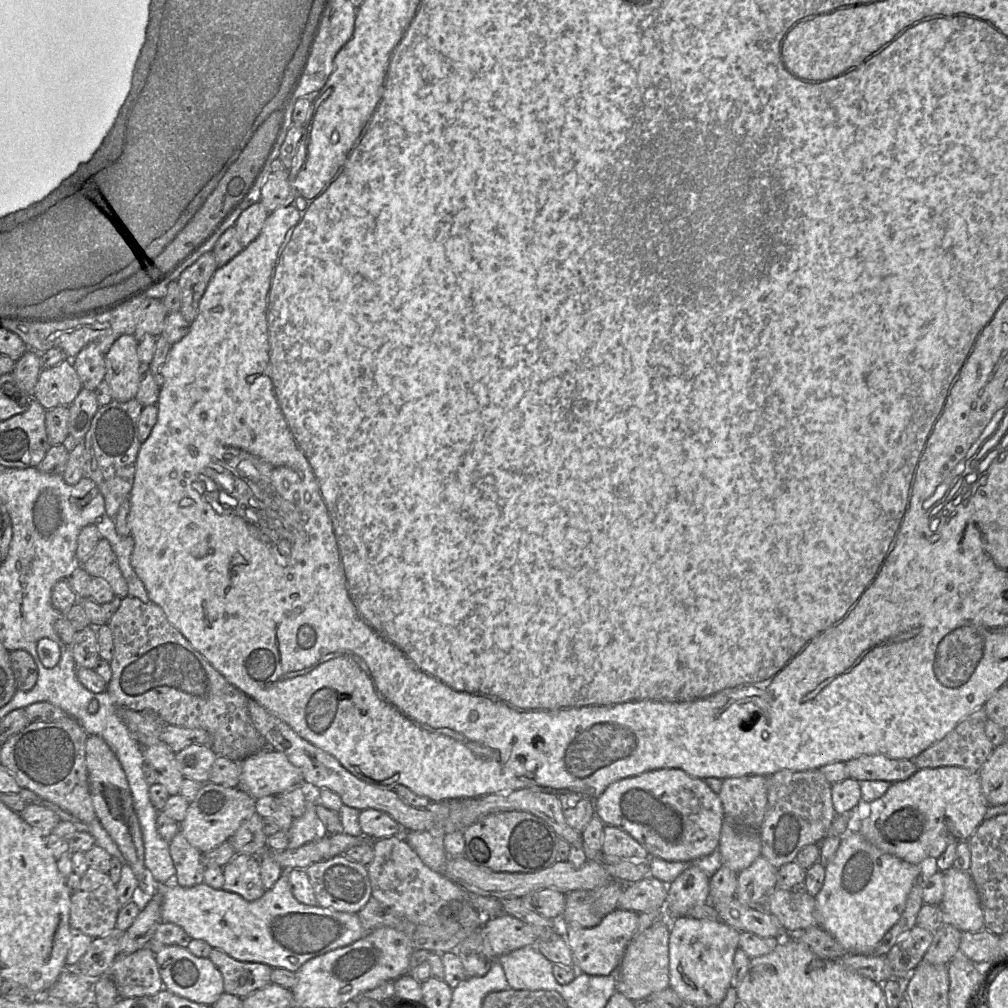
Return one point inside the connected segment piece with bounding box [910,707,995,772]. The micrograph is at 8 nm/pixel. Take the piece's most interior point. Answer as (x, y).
(967, 745)

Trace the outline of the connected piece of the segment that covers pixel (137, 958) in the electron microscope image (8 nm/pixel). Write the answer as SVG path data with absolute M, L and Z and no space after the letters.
M148 947L141 948L124 957L117 957L106 975L111 978L120 997L123 999L153 996L164 988L155 953Z

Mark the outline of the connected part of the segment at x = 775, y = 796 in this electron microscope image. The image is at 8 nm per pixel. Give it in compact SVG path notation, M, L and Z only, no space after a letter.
M782 770L768 777L768 804L760 828L761 855L774 867L795 861L798 852L806 845L819 844L837 814L833 807L832 784L819 770Z

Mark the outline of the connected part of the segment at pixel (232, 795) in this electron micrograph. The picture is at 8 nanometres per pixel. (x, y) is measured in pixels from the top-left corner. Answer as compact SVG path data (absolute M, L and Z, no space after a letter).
M207 782L202 784L195 799L189 804L186 816L179 825L179 831L189 844L201 853L209 852L227 842L244 821L257 813L255 801L239 787L224 787Z

